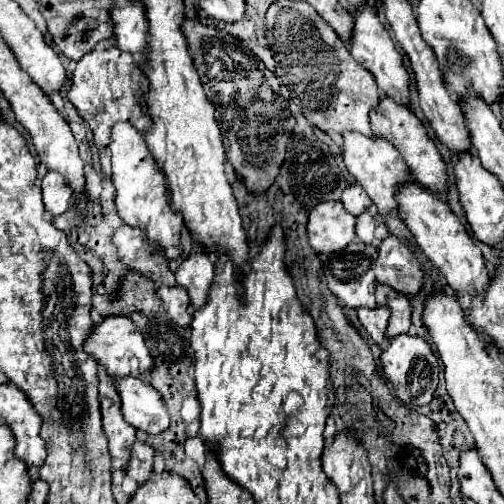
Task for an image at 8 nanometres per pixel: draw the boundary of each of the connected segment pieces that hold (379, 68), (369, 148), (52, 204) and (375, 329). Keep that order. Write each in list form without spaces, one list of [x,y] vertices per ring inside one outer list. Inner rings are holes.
[[[364,4],[362,8],[354,8],[350,12],[352,20],[354,20],[354,28],[352,34],[348,38],[348,52],[354,56],[356,62],[360,62],[368,72],[374,74],[378,88],[382,92],[386,92],[390,98],[394,98],[396,102],[408,106],[408,72],[402,64],[402,56],[394,46],[394,40],[390,38],[388,30],[384,28],[384,24],[378,20],[378,14],[374,10],[374,6]]]
[[[344,132],[342,134],[342,158],[348,168],[348,172],[356,178],[356,182],[366,190],[370,200],[376,204],[380,214],[388,214],[396,210],[396,200],[394,200],[394,186],[404,182],[408,178],[408,166],[394,150],[390,142],[386,142],[380,136],[364,136],[360,132]]]
[[[48,172],[42,178],[40,186],[42,186],[42,202],[44,202],[46,216],[50,216],[54,220],[56,216],[60,216],[62,212],[66,212],[70,208],[72,190],[66,186],[66,182],[62,180],[60,174]]]
[[[376,306],[376,308],[358,308],[356,310],[360,324],[366,328],[366,332],[370,334],[370,338],[376,344],[382,344],[384,334],[386,334],[386,324],[388,324],[388,316],[390,316],[390,308],[388,306]]]

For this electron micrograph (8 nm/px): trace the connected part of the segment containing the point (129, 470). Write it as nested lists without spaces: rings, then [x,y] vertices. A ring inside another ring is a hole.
[[[134,442],[132,446],[132,458],[126,466],[126,474],[132,476],[138,484],[146,482],[152,474],[152,464],[154,464],[154,450],[146,442]]]

